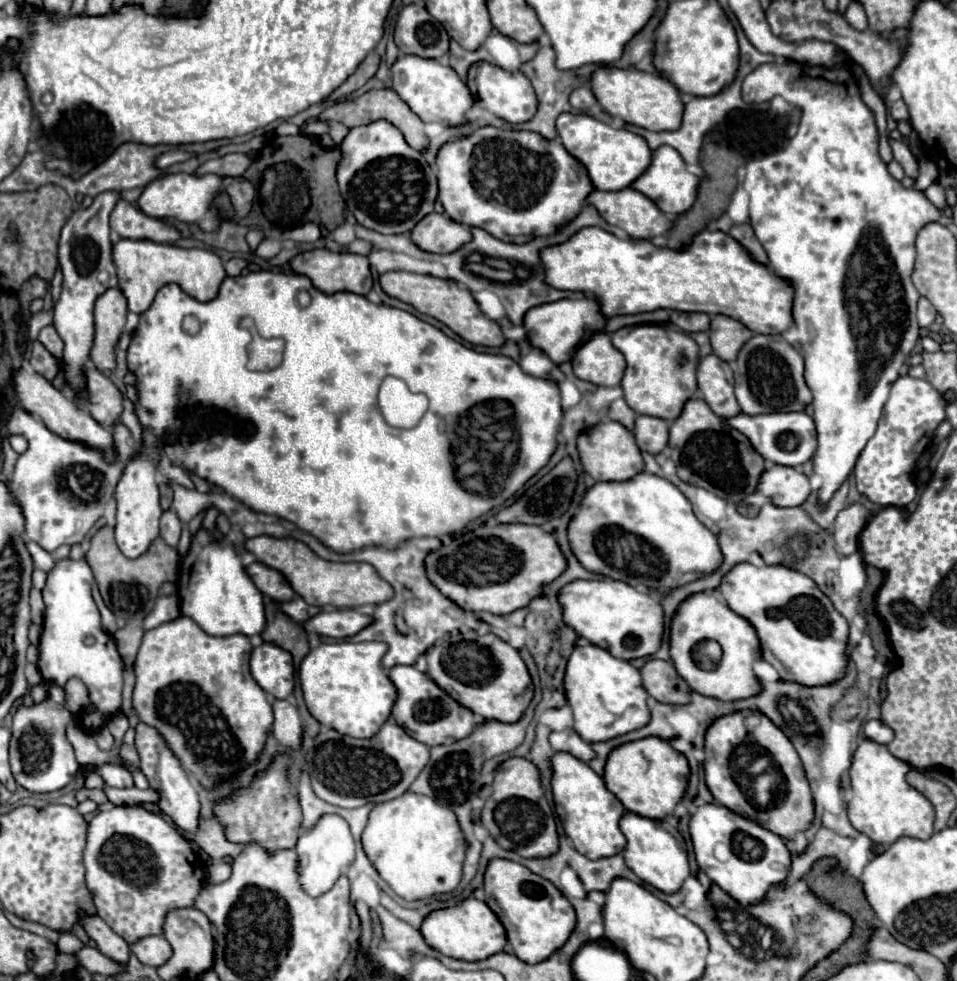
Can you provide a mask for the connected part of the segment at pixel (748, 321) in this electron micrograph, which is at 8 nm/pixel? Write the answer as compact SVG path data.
M589 226L581 228L567 242L543 248L539 258L545 268L545 282L549 286L557 290L595 294L599 302L599 312L605 318L671 308L681 312L725 314L739 320L757 334L783 334L793 324L793 284L777 276L769 266L753 260L753 256L749 256L749 252L737 240L721 230L705 228L693 236L693 242L689 246L683 246L681 250L671 250L655 246L649 240L623 240L599 226Z

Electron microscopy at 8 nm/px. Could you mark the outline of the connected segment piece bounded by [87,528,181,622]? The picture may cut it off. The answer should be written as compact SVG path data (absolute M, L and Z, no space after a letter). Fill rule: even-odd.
M101 528L91 538L91 546L87 550L87 564L93 570L93 576L97 580L99 592L101 592L107 608L111 608L111 612L117 618L125 618L127 622L141 622L153 610L153 604L157 600L157 588L165 580L177 578L181 558L175 548L169 548L161 538L155 538L153 544L149 546L149 550L145 554L141 554L137 560L125 560L125 556L121 556L121 552L113 540L113 532L109 528Z

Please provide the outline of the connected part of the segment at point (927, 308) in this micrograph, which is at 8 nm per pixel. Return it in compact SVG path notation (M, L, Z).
M921 296L921 298L919 298L919 306L917 306L917 320L919 320L919 326L927 328L929 324L933 324L935 316L937 316L937 310L933 308L933 304Z

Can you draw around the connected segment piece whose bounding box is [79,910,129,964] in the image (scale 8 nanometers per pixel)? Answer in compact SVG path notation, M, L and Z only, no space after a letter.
M79 910L79 926L87 932L89 938L97 942L97 948L111 960L123 964L129 958L129 944L121 936L117 936L97 914L91 916Z

